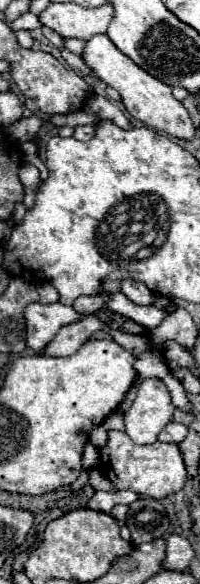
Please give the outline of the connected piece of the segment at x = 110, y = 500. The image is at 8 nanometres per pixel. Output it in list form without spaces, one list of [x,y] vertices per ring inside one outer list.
[[[95,491],[95,495],[89,499],[87,507],[89,509],[95,509],[95,511],[103,511],[103,513],[109,513],[115,505],[123,503],[123,505],[129,505],[133,501],[137,501],[139,495],[133,493],[133,491],[113,491],[113,493],[107,493],[107,491]]]

